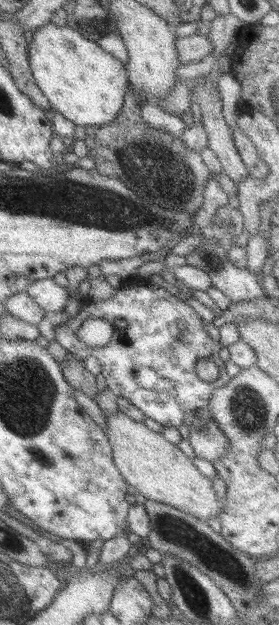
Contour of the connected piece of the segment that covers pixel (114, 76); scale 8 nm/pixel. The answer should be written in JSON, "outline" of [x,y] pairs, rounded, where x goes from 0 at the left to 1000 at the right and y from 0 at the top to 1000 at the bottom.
{"outline":[[[161,38],[100,56],[97,90],[108,118],[125,136],[176,165],[183,179],[211,181],[226,190],[290,203],[355,203],[391,198],[416,189],[441,166],[441,154],[462,141],[448,106],[405,90],[376,86],[348,69],[315,66],[305,59],[240,42]]]}

